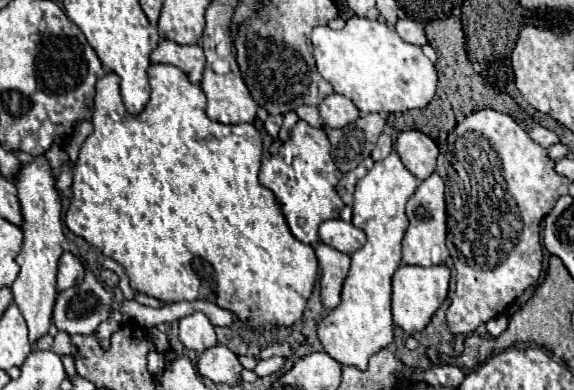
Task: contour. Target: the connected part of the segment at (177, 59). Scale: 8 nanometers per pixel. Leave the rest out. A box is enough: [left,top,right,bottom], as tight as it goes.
[150,40,204,84]

